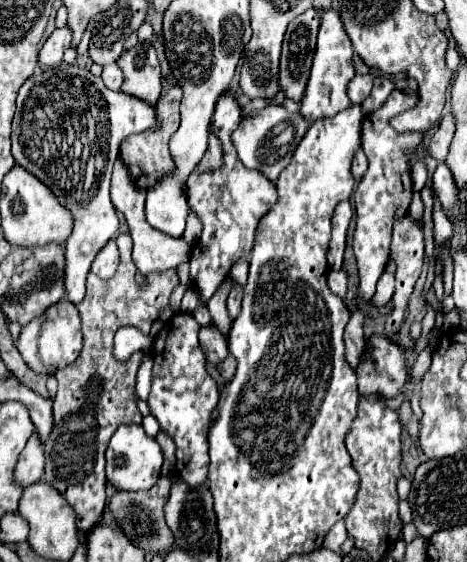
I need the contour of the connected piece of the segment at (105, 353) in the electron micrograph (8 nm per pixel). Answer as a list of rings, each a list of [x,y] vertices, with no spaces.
[[[117,235],[117,247],[121,253],[117,273],[107,281],[95,277],[93,273],[87,277],[87,295],[77,305],[83,321],[83,351],[73,365],[55,373],[59,381],[59,389],[53,399],[55,427],[43,445],[47,459],[45,481],[67,499],[77,513],[77,527],[83,531],[93,529],[105,507],[105,449],[111,435],[119,425],[137,425],[143,419],[133,393],[143,353],[137,351],[127,363],[117,363],[111,355],[111,335],[123,325],[131,325],[143,335],[149,335],[151,323],[159,319],[159,313],[165,307],[169,307],[171,293],[179,283],[175,271],[165,271],[163,275],[147,275],[147,287],[139,289],[135,283],[137,267],[131,259],[131,235]]]

